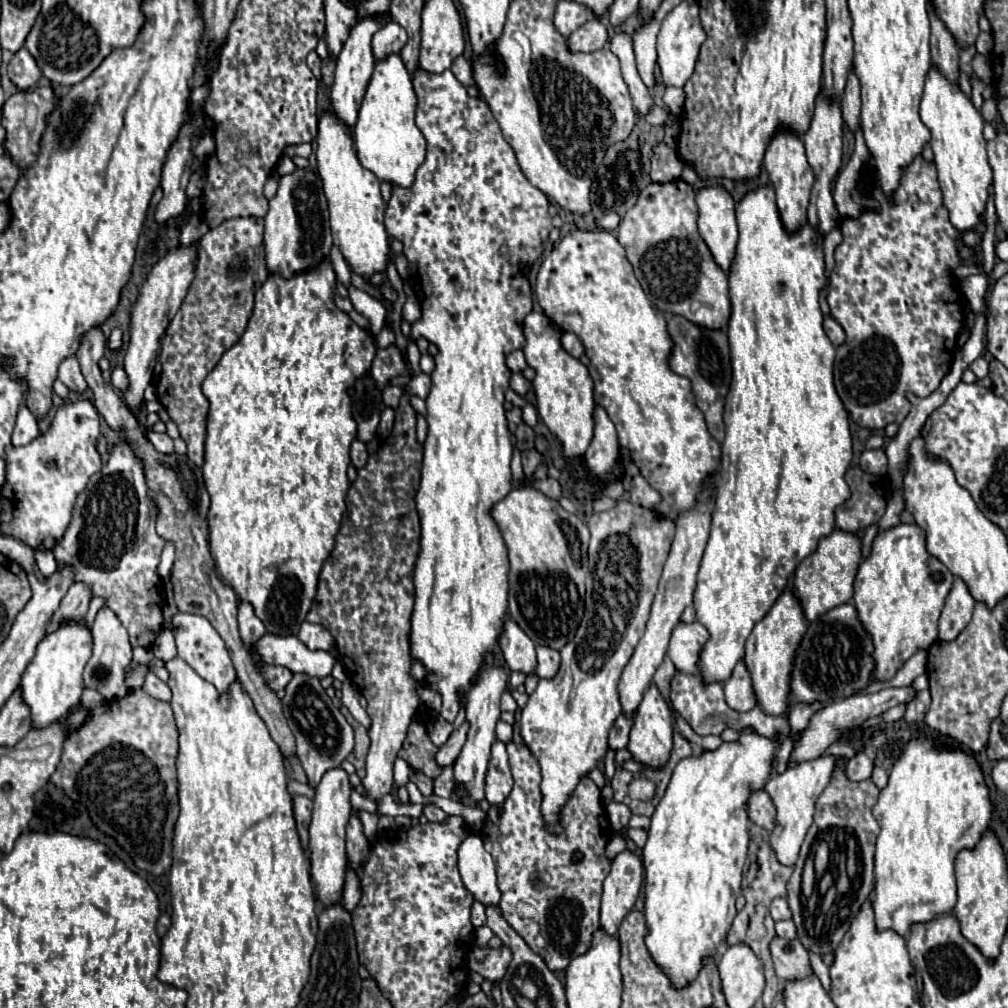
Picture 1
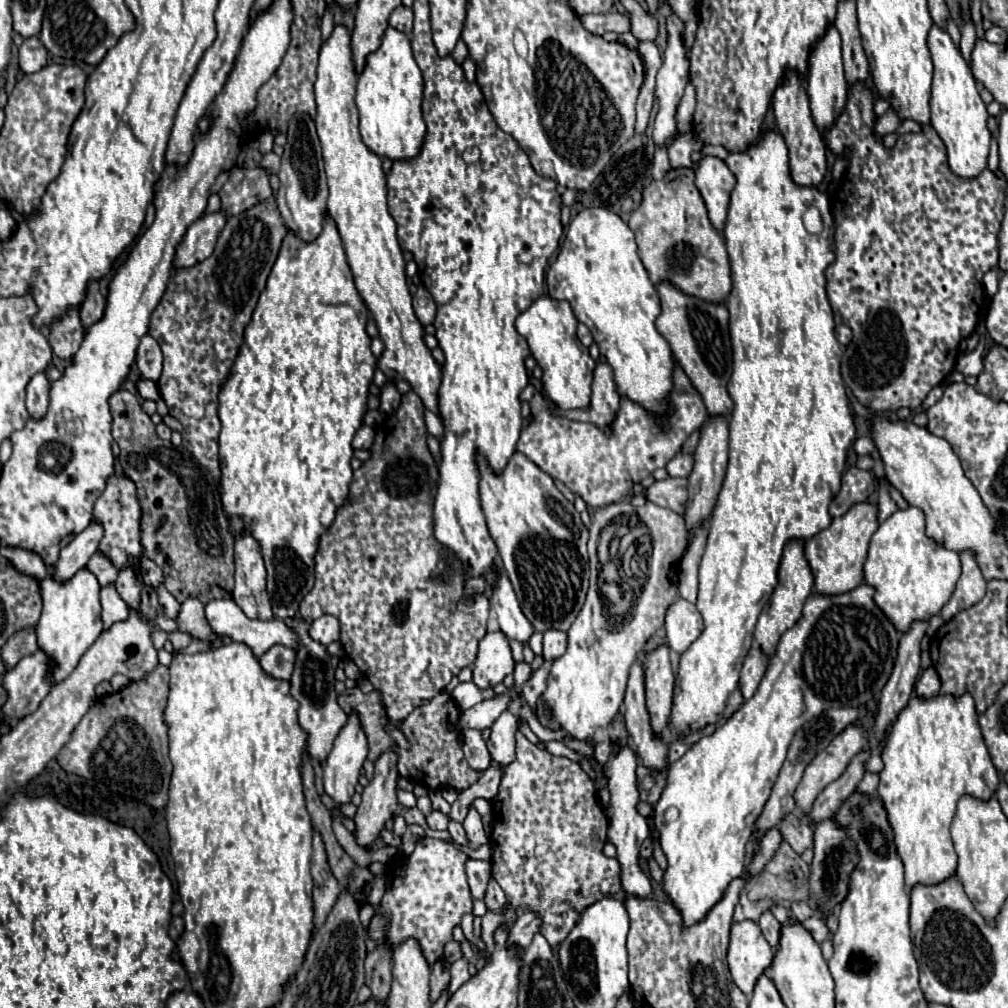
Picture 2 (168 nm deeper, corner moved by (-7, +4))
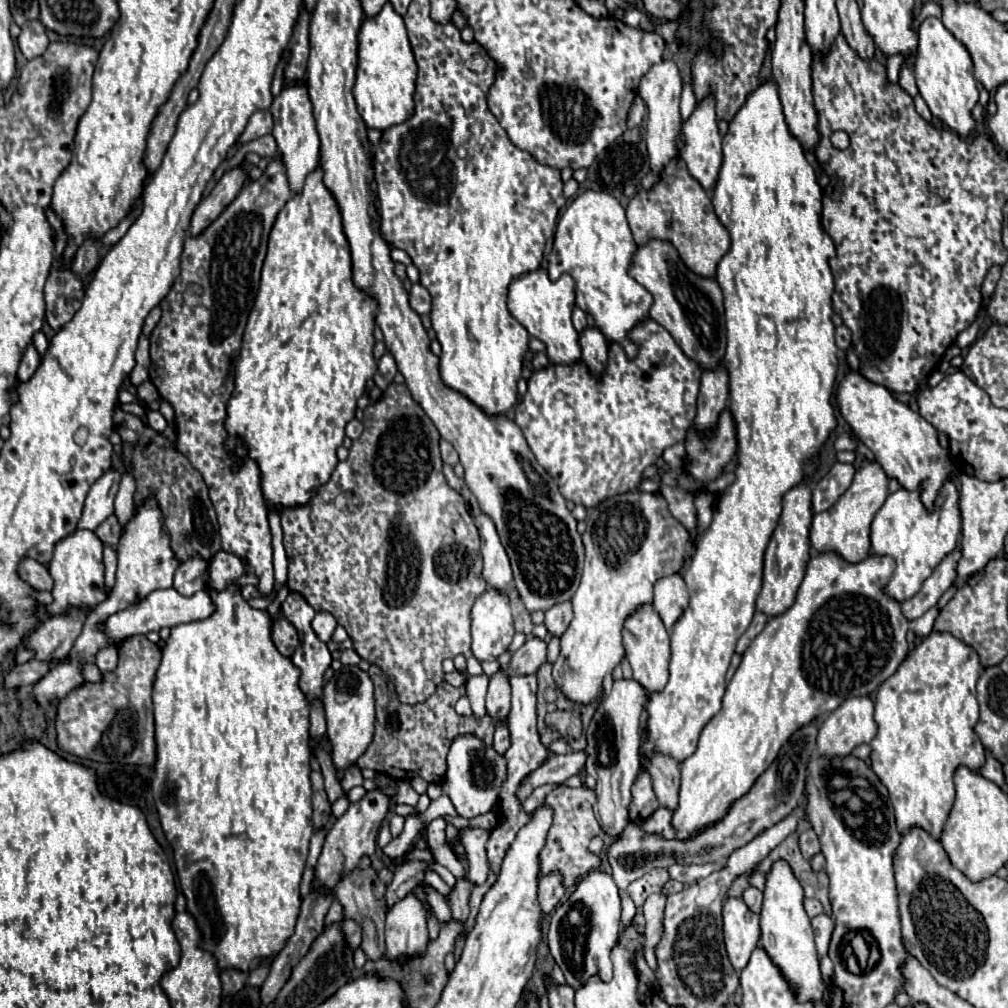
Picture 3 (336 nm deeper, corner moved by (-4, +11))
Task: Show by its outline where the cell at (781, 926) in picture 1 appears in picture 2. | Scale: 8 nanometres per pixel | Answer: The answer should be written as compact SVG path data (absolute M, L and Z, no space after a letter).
M812 916L812 918L808 918L808 920L804 922L804 928L812 934L812 938L814 938L818 944L824 942L824 940L828 940L830 930L828 930L826 922L824 922L820 916Z

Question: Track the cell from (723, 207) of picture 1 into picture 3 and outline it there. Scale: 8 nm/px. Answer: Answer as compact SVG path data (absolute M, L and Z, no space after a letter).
M711 97L695 107L689 121L685 121L681 127L681 137L683 137L685 147L681 149L679 155L685 159L689 173L701 183L701 187L705 191L713 191L713 187L719 179L719 171L721 171L721 163L723 163L723 151L721 151L721 137L717 131L717 121L715 121L715 105L713 105Z

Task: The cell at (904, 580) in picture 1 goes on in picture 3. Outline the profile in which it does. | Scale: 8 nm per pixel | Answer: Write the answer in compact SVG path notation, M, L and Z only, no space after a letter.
M947 483L937 501L933 515L919 501L919 493L899 489L887 497L885 505L879 509L877 519L871 523L871 553L887 555L895 559L895 571L885 585L885 593L903 603L923 587L923 581L933 573L933 569L959 545L959 491L955 483Z

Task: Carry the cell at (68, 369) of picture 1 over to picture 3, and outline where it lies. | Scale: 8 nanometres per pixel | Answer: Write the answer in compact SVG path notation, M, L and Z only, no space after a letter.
M55 261L45 285L45 303L47 303L47 323L53 331L61 331L73 315L79 311L85 297L81 281L71 273L71 267L61 267L61 261Z

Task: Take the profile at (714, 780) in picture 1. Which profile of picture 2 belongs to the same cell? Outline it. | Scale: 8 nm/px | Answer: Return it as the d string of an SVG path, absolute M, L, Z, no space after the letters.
M866 582L850 592L834 596L812 592L804 602L800 620L778 640L754 696L744 700L742 706L726 722L718 724L710 736L702 736L680 760L670 764L666 788L654 808L654 826L660 830L660 844L668 858L664 892L682 912L686 926L700 922L722 898L730 880L742 876L746 844L750 842L754 822L770 796L772 784L798 728L802 728L806 720L820 716L826 708L858 708L862 704L872 704L888 682L900 632L888 616L880 612L872 596L874 588Z

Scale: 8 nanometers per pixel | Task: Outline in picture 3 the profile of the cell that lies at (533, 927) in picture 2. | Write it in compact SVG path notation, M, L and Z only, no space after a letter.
M555 873L543 877L539 881L539 895L537 895L537 903L539 903L541 913L549 915L555 909L555 905L559 903L559 899L563 897L563 893L565 893L565 889L563 889L559 877L555 877Z

